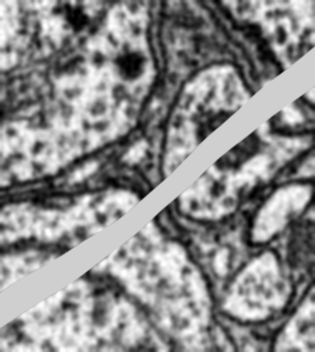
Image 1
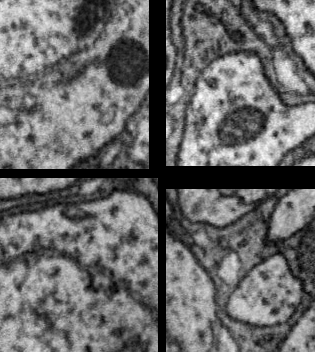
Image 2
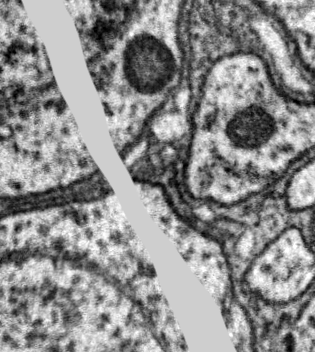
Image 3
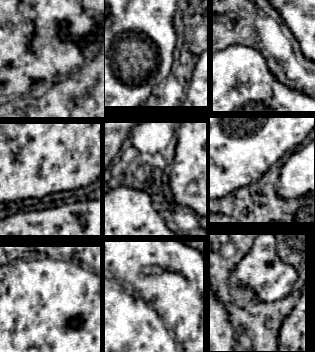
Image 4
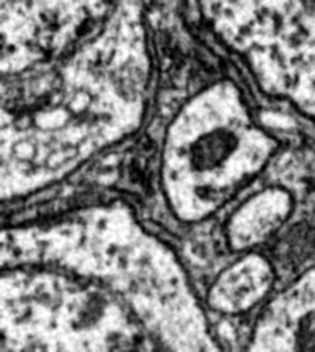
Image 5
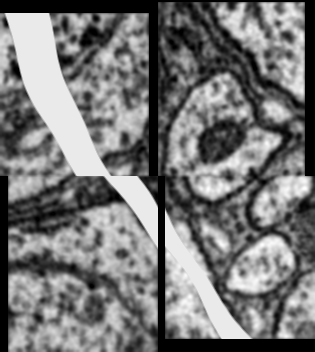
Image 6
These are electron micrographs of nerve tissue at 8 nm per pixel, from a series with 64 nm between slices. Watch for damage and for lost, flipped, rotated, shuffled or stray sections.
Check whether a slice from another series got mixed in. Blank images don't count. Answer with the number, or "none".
none

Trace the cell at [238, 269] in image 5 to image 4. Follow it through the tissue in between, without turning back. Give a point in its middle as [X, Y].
[261, 269]

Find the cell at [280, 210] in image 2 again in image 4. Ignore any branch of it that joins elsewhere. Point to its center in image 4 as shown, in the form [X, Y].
[307, 171]

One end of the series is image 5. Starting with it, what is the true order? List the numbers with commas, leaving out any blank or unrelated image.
5, 6, 1, 2, 3, 4

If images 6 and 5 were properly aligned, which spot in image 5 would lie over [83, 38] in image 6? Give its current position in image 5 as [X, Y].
[76, 33]

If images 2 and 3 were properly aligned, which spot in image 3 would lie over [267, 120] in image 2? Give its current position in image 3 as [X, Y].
[268, 126]

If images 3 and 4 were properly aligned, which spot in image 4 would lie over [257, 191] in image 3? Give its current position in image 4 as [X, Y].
[240, 187]

